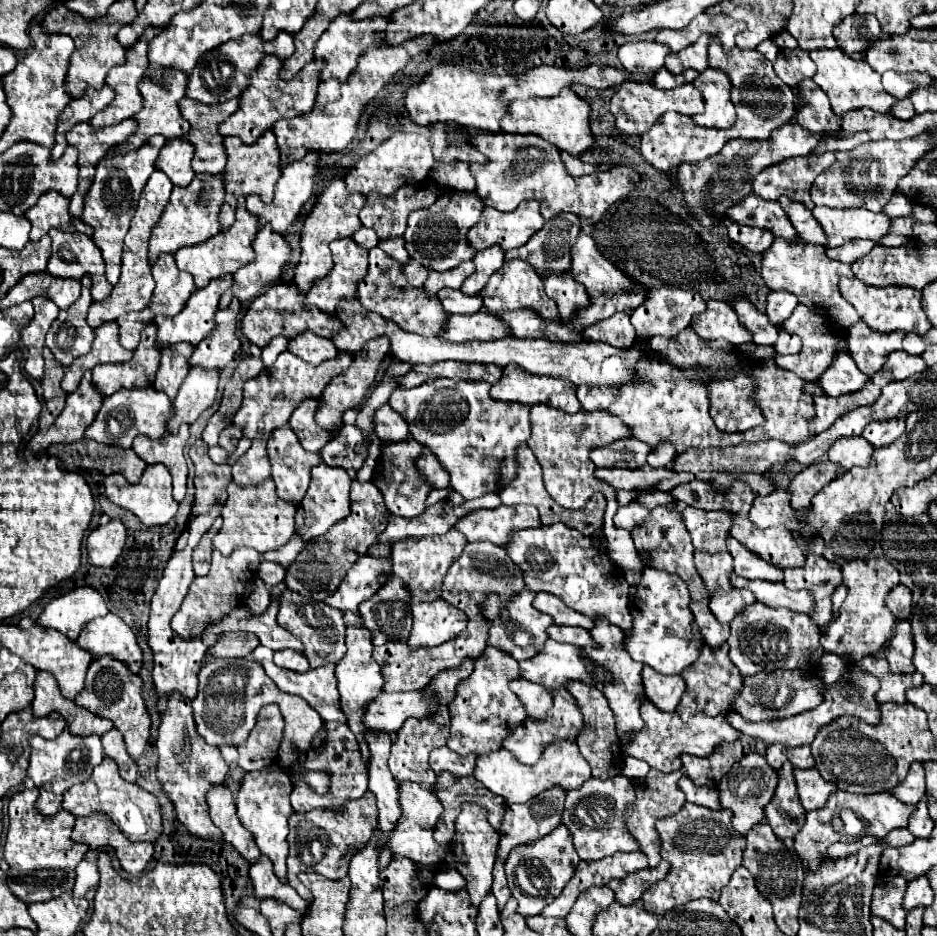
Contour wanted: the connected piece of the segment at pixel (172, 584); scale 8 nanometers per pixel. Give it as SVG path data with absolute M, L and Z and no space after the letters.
M222 501L214 503L214 507L210 507L208 513L202 513L202 515L196 515L190 525L188 525L188 541L186 541L186 547L184 549L178 549L172 553L166 569L164 569L164 577L160 579L158 583L158 589L152 597L152 605L150 605L150 621L148 621L148 645L154 653L154 671L152 671L152 677L154 677L154 687L156 687L156 693L158 697L162 695L170 695L172 691L178 691L182 693L184 697L188 699L194 699L196 695L196 689L198 689L198 669L202 665L202 659L206 655L206 649L208 645L200 639L194 639L194 641L184 641L180 639L172 629L170 629L170 621L174 617L174 613L180 609L186 593L188 593L188 587L190 583L194 581L194 571L192 571L192 551L194 547L198 545L200 537L206 533L206 529L210 529L210 525L214 523L214 519L222 513Z

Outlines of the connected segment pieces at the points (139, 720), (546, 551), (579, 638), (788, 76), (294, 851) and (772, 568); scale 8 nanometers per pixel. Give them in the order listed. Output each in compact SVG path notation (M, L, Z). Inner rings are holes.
M112 655L96 657L88 669L86 687L74 701L78 705L90 709L96 715L110 719L114 723L114 727L118 727L122 731L130 757L138 759L142 755L142 751L146 749L148 739L150 739L152 721L150 721L148 709L146 709L146 701L142 697L142 679L140 679L140 675L132 673L126 663L114 659Z
M554 523L538 529L524 529L510 541L506 547L510 559L516 565L526 569L526 587L538 591L552 593L560 597L568 607L592 617L606 619L612 625L620 627L624 633L632 629L632 613L630 613L630 585L622 577L624 573L608 559L606 553L598 553L590 541L590 537L580 531Z
M552 625L548 629L548 637L558 641L558 643L570 643L570 645L578 645L578 647L596 647L598 643L592 639L592 635L582 629L582 627L560 627L560 625Z
M784 49L778 53L778 59L774 63L776 75L790 87L796 87L802 79L814 77L814 61L808 57L808 51L804 49Z
M366 791L360 799L350 801L342 813L332 813L330 809L314 809L310 813L294 813L290 817L290 855L288 855L288 883L298 891L298 895L306 901L306 905L312 903L312 893L302 885L298 879L298 873L312 871L326 875L330 879L342 879L348 875L348 863L354 851L358 851L366 841L370 839L372 829L376 827L378 813L376 813L376 797Z
M730 537L728 549L730 549L732 557L734 557L736 575L746 577L746 579L766 579L766 581L782 583L784 571L778 569L776 565L770 565L770 561L762 559L760 555L752 553L750 549L746 549L738 539Z

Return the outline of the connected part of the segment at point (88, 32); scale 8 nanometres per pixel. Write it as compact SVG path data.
M58 5L44 15L44 25L48 31L54 31L54 33L64 31L76 41L76 49L70 57L70 69L66 75L66 83L68 83L66 89L70 89L74 99L78 99L88 87L100 89L104 85L108 71L116 65L126 63L126 47L122 47L120 41L116 39L116 33L120 31L120 27L124 27L124 23L126 21L122 21L122 17L118 17L118 15L108 15L104 19L86 19L86 17L70 11L64 5Z

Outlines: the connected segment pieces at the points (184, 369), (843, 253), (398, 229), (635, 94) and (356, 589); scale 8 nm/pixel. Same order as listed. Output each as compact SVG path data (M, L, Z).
M176 353L170 355L170 357L164 355L162 363L160 363L160 369L156 373L154 387L162 389L164 393L168 393L174 399L180 385L182 385L182 381L186 379L188 371L190 371L190 363L188 363L186 355L176 355Z
M848 241L846 245L840 245L840 247L834 247L834 249L826 249L826 253L828 253L830 259L842 261L842 263L852 263L858 257L864 257L866 253L870 253L870 249L874 245L878 245L878 243L874 243L874 241Z
M422 181L420 187L404 185L394 197L370 195L368 203L360 211L360 221L372 227L380 239L400 237L406 231L406 219L412 211L430 207L444 189L438 189L432 181Z
M628 81L628 83L622 83L620 87L616 87L616 93L610 99L610 113L616 119L616 127L624 135L644 135L650 129L650 125L654 125L654 121L658 121L658 115L662 115L664 111L698 115L698 113L702 113L702 109L704 109L704 97L692 83L680 85L670 91L662 91L652 85L638 85L638 83Z
M372 555L360 557L326 603L340 611L358 611L358 605L370 599L390 579L390 575L390 559Z

